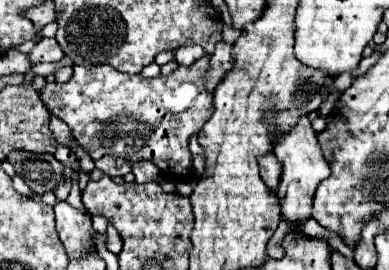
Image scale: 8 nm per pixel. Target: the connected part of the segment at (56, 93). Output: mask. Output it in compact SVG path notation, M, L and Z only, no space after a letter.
M205 53L199 61L195 61L193 65L189 65L189 67L181 67L181 65L179 65L173 73L169 73L169 75L159 75L159 77L153 77L153 79L145 79L143 75L121 73L121 71L117 71L117 69L111 69L111 65L97 65L97 67L93 67L93 69L77 67L77 65L75 65L75 67L73 67L73 77L71 77L67 83L47 83L47 85L39 91L39 97L41 97L43 105L47 107L47 111L49 111L51 115L55 115L55 117L61 119L63 123L67 123L67 127L71 129L75 141L89 153L89 157L93 159L95 167L97 167L99 171L103 171L105 175L109 175L109 177L123 177L123 175L127 175L127 173L131 171L131 167L133 167L137 161L151 161L151 163L155 163L155 165L161 169L163 175L167 175L167 173L179 173L179 171L181 171L181 179L187 179L189 173L193 171L193 165L191 165L191 151L189 151L189 137L195 135L195 133L199 133L201 127L209 121L209 117L211 117L211 113L213 113L211 95L205 91L205 85L203 85L203 75L207 73L207 67L209 67L209 55L207 55L207 53Z

